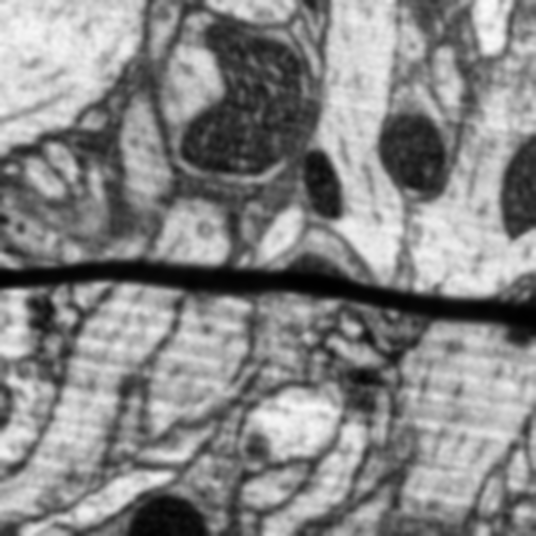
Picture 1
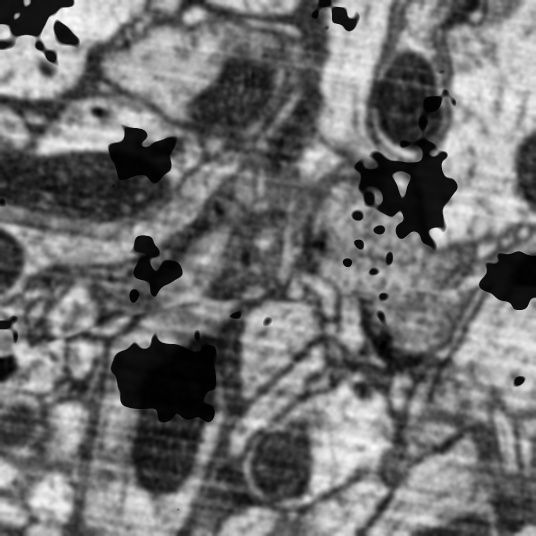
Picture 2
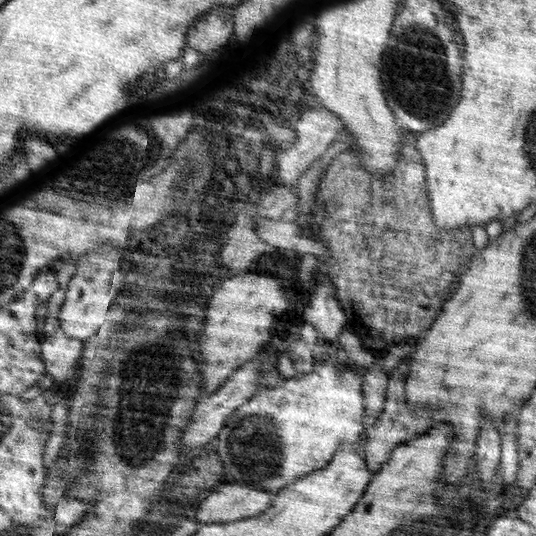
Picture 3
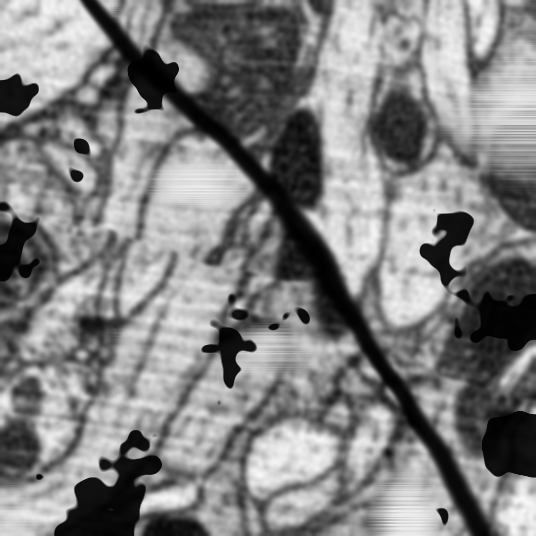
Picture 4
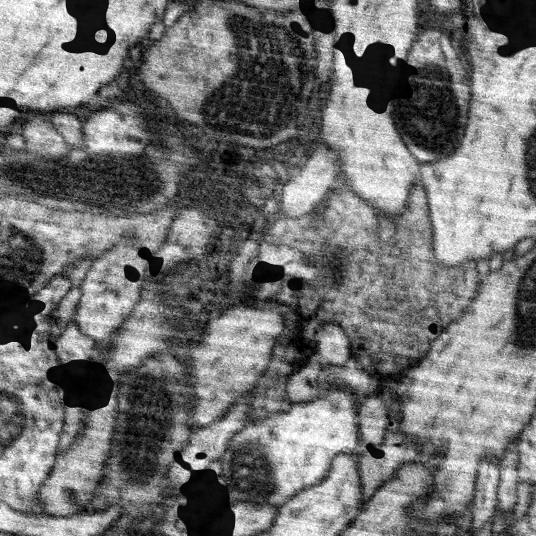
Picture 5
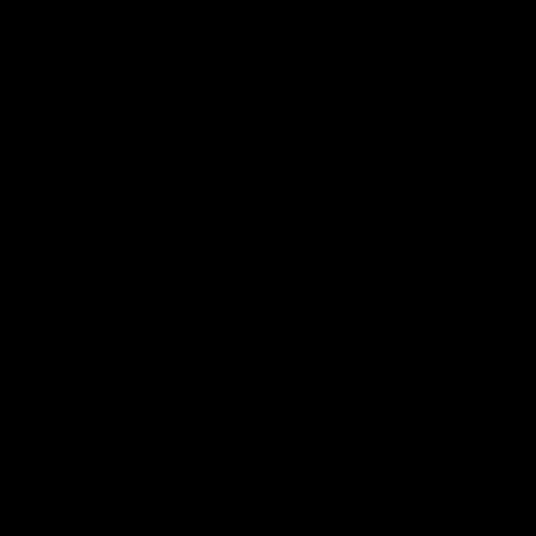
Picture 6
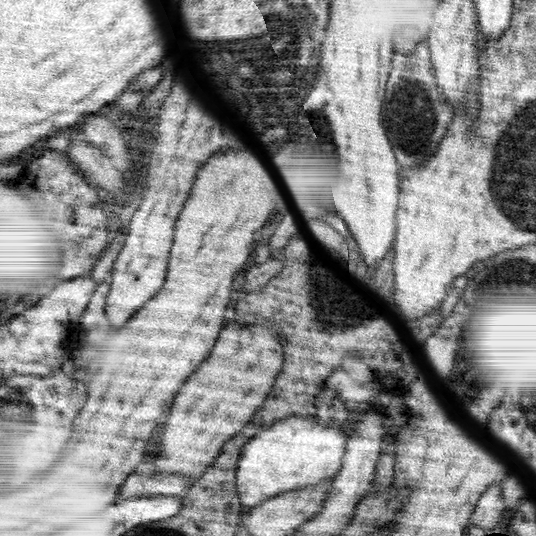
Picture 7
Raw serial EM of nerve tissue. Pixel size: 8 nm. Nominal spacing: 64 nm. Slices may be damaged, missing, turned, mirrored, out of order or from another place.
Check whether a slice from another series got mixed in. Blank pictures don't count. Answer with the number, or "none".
none

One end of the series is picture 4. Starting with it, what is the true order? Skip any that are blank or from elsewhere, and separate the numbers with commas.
4, 7, 1, 5, 3, 2

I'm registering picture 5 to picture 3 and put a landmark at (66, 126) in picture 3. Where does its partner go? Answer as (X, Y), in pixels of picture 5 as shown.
(58, 96)

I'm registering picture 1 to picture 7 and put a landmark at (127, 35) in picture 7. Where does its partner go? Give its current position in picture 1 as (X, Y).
(78, 63)

